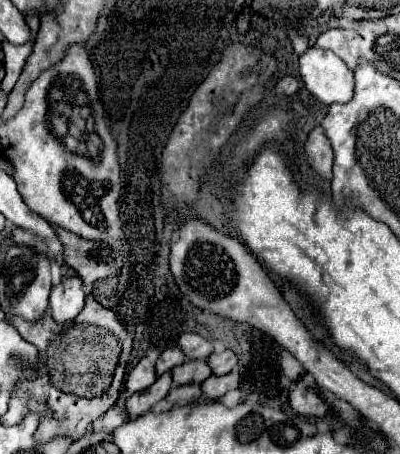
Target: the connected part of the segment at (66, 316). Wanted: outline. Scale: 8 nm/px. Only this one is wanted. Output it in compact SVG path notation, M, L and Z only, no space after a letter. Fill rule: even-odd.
M63 276L61 282L51 288L49 308L59 324L71 322L83 310L83 306L85 306L85 292L79 276Z

